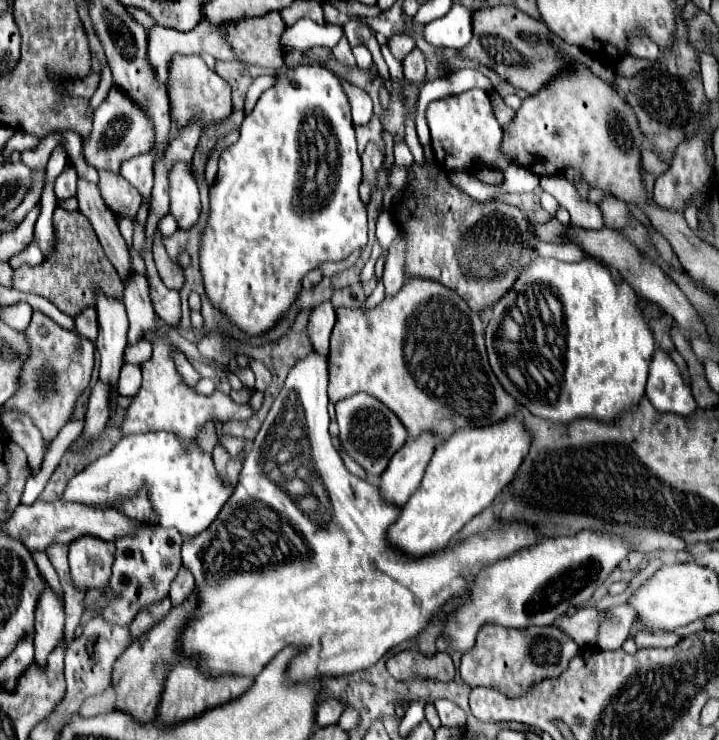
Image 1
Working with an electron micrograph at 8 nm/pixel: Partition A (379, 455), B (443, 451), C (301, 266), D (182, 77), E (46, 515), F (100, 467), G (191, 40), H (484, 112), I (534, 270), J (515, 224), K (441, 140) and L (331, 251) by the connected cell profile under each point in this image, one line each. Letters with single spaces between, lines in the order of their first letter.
A
B
C L
D
E
F
G
H K
I
J

